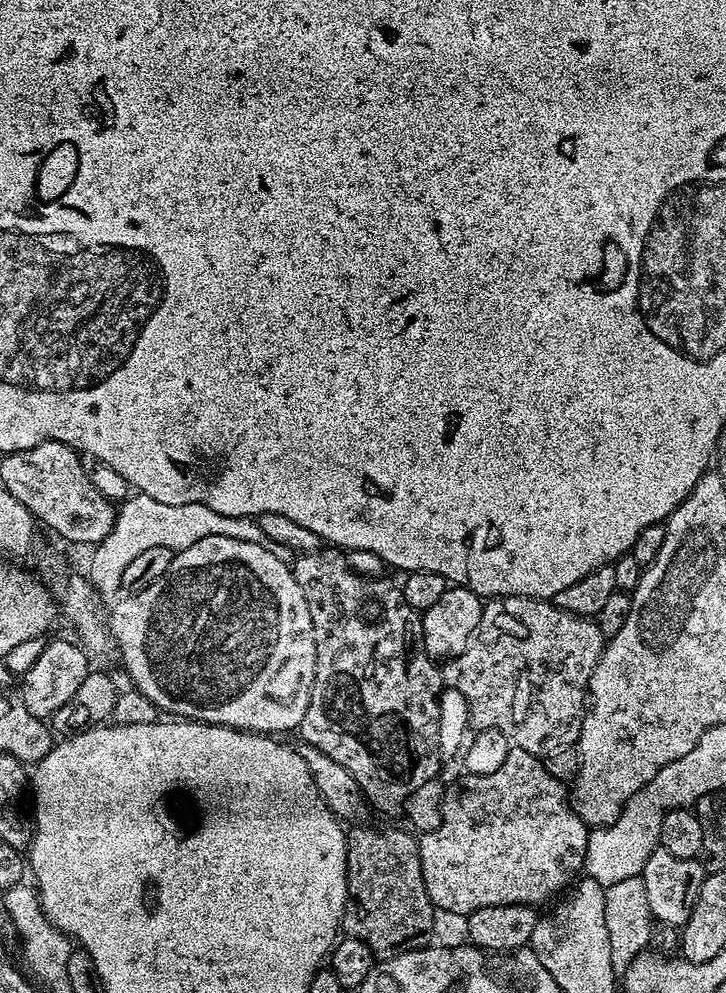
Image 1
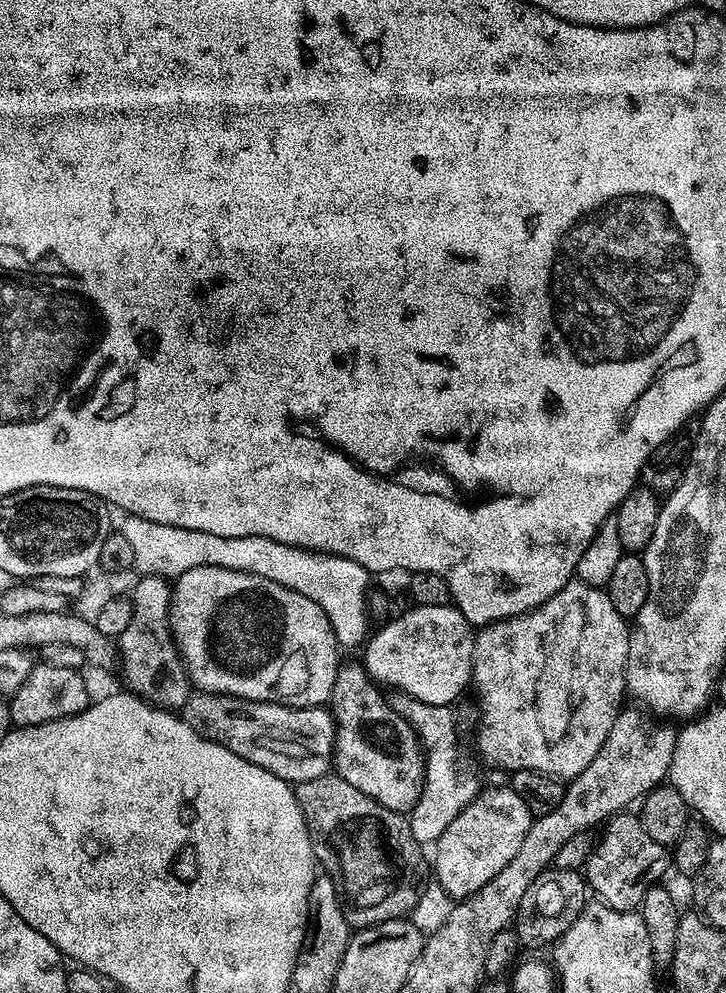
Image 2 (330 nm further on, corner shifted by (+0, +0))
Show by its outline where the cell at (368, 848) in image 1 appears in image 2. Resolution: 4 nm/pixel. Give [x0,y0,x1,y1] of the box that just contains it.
[294,774,430,930]

